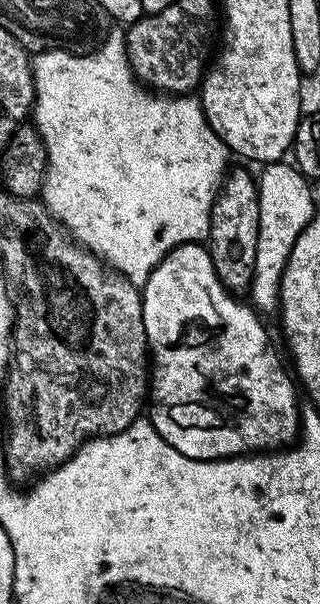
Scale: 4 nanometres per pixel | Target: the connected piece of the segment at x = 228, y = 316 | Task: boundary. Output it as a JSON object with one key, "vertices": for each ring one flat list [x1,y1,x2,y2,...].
{"vertices":[[204,243,184,244,175,250,171,250,162,258,162,261,151,270,147,282,143,285,141,301,143,302,143,326,147,330,149,350,151,353,151,404,153,400,153,416,151,423,156,432,165,439,168,444,175,446,179,454,196,460,228,460,231,456,243,456,246,454,264,454,270,450,281,450,292,445,296,441,301,430,302,405,297,404,298,387,294,379,285,373,281,360,277,357,275,349,269,345,269,332,253,320,255,312,248,303,229,304,231,293,225,289,223,282,219,282,219,274,215,274,215,266,211,262,211,254]]}

